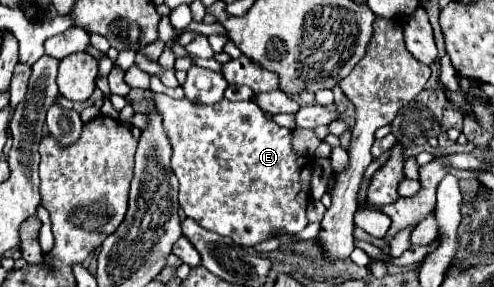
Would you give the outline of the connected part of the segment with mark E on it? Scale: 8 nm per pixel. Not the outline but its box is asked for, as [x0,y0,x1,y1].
[127,89,313,247]

